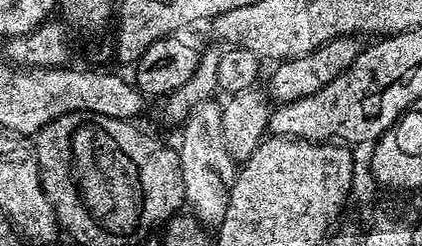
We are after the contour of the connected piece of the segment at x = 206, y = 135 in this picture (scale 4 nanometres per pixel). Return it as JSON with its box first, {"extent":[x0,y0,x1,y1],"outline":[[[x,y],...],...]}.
{"extent":[177,100,237,227],"outline":[[[218,100],[199,102],[183,122],[183,134],[179,137],[179,145],[177,144],[181,175],[185,183],[186,208],[205,227],[217,227],[225,219],[225,207],[229,207],[229,195],[237,172],[237,163],[223,142],[222,115],[223,110]]]}

